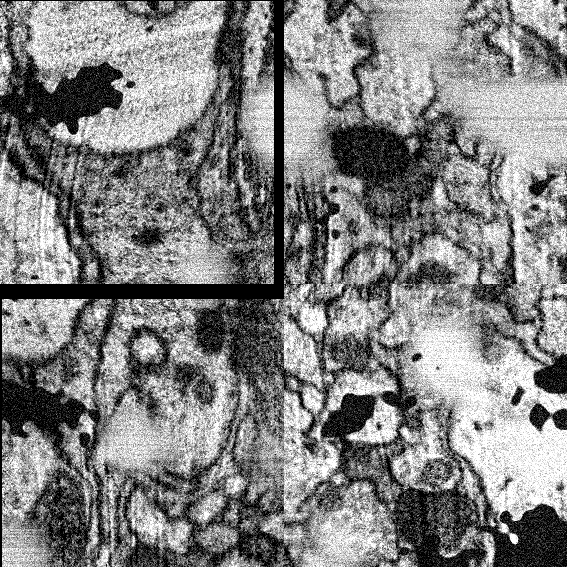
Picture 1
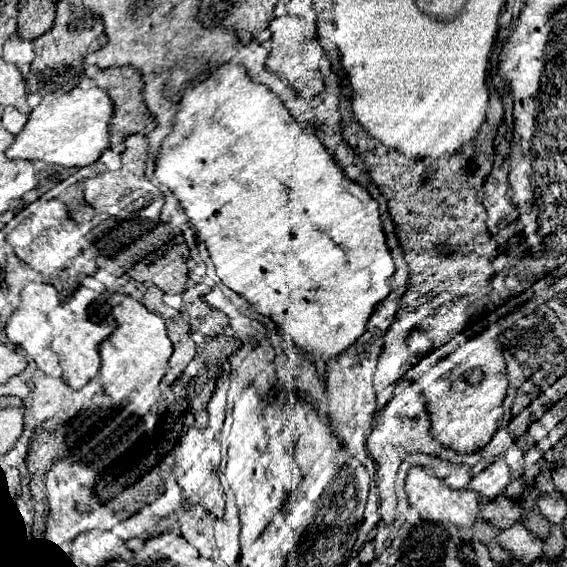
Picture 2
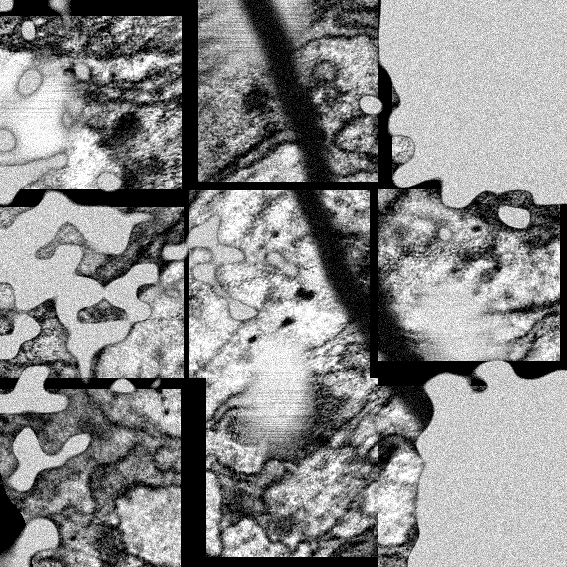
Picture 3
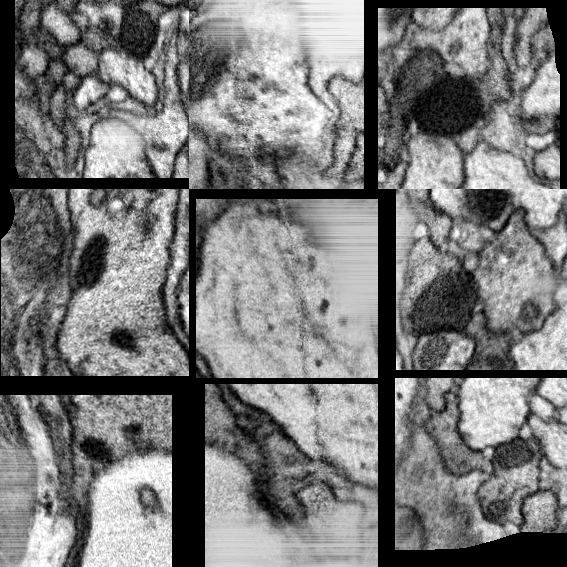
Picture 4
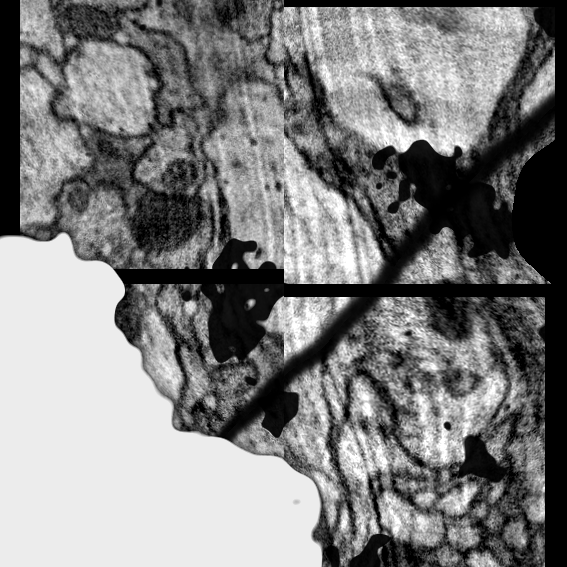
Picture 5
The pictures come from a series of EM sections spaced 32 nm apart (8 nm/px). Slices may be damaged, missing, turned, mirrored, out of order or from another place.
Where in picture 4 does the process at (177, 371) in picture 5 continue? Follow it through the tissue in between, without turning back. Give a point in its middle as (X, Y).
(434, 172)

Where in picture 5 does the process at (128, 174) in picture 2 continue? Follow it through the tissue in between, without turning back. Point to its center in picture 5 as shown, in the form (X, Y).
(172, 168)

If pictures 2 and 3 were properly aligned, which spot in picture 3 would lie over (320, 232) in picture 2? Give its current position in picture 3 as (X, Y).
(242, 241)

